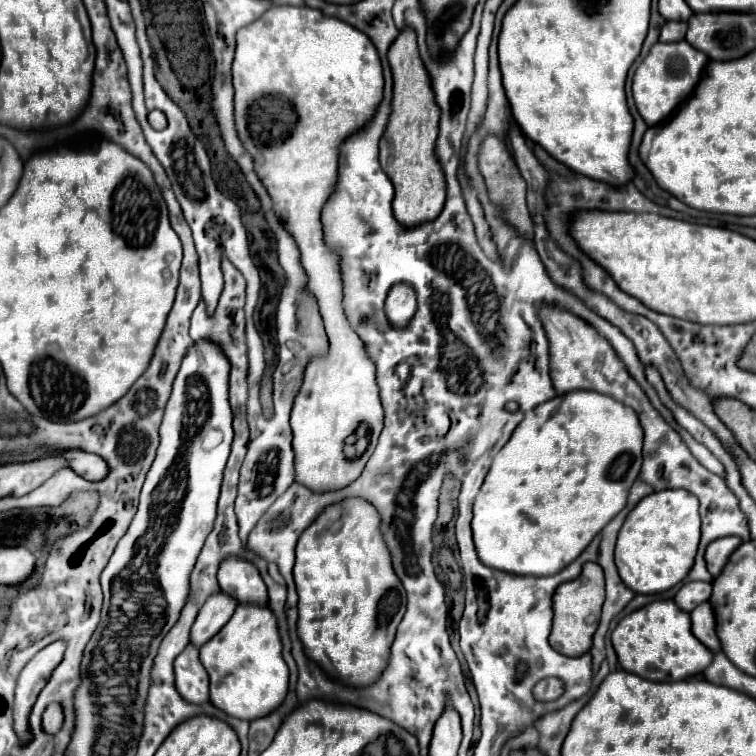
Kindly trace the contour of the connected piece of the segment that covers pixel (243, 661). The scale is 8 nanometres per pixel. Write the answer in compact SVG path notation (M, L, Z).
M236 607L230 623L200 651L210 675L210 703L220 711L254 721L276 711L288 695L290 671L282 659L282 643L274 613L268 607Z

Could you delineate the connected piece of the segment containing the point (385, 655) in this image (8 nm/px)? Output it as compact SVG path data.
M346 499L330 505L300 537L296 547L294 581L298 589L298 637L308 659L318 663L326 675L348 687L374 685L390 661L390 649L398 625L406 613L406 591L396 579L390 553L378 529L378 511L364 499Z

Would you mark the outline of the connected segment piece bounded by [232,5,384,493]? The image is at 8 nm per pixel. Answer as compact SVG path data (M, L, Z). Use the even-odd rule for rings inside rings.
M274 7L266 11L256 23L242 27L236 35L236 57L232 65L234 75L234 105L236 105L236 127L240 133L240 139L246 147L246 151L254 157L254 167L258 171L258 177L266 185L272 201L274 211L282 219L284 227L294 235L300 253L302 253L302 265L308 273L308 289L316 295L320 313L324 317L324 327L330 339L330 351L326 357L316 357L308 363L304 373L304 383L300 393L296 395L290 427L294 433L294 471L296 471L296 483L308 487L314 493L328 493L348 487L352 481L356 481L366 461L370 459L380 431L382 431L382 419L384 411L378 397L378 385L376 385L376 371L374 363L366 359L362 341L358 341L358 335L350 329L344 309L342 309L342 281L338 271L338 257L324 245L322 241L322 223L320 223L320 211L326 199L330 197L334 183L336 183L336 169L338 169L338 147L340 143L358 131L376 111L382 91L384 91L384 77L382 77L382 65L378 59L376 47L370 43L362 31L350 27L348 23L342 23L334 17L324 17L320 11L314 11L310 7ZM264 97L280 97L282 101L290 103L296 113L296 123L290 125L290 129L284 129L280 121L268 119L270 123L256 123L252 121L252 107L264 99ZM362 423L368 425L370 431L370 445L366 453L360 459L346 459L344 455L344 441L350 437Z

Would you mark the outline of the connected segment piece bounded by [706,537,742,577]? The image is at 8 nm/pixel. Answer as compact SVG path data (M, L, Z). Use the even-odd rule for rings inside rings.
M720 537L716 541L712 541L706 549L706 563L708 563L708 571L718 577L720 571L724 569L724 565L728 563L730 555L738 549L738 545L742 543L742 539L738 537Z

